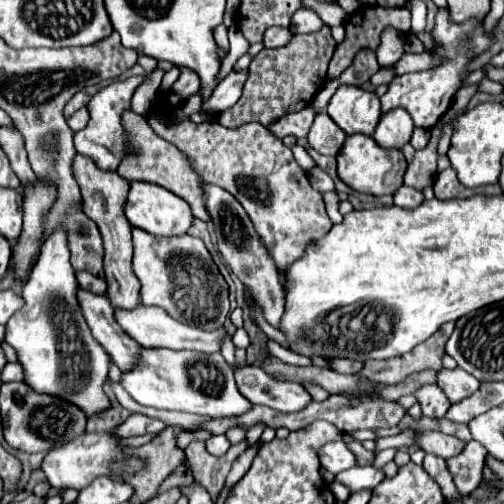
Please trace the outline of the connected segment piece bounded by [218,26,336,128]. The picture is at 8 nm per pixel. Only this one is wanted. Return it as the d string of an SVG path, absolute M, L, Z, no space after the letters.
M322 26L318 32L310 32L310 34L294 34L292 40L280 48L274 50L264 48L250 62L248 78L242 88L240 100L230 110L220 112L218 122L226 128L236 128L246 122L260 122L268 126L270 122L290 112L302 110L324 86L328 62L334 54L334 48L336 44L330 36L328 26Z

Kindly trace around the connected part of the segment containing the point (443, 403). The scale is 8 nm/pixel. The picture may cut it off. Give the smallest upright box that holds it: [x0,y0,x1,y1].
[414,384,450,418]

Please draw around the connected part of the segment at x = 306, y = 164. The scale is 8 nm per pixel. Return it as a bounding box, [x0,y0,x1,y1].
[290,144,314,170]

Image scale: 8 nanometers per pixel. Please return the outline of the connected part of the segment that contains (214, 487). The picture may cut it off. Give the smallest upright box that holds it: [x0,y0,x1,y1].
[184,440,248,498]

